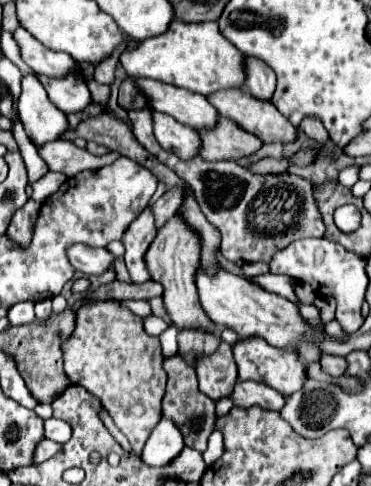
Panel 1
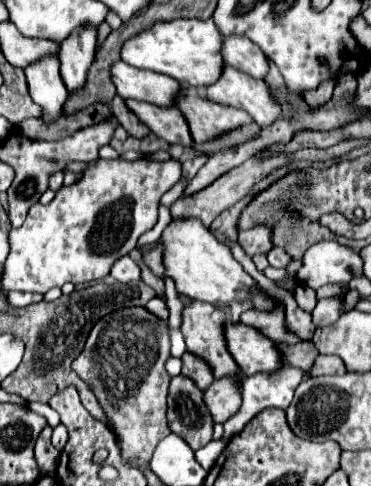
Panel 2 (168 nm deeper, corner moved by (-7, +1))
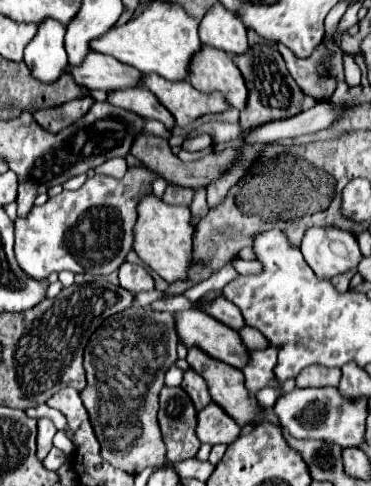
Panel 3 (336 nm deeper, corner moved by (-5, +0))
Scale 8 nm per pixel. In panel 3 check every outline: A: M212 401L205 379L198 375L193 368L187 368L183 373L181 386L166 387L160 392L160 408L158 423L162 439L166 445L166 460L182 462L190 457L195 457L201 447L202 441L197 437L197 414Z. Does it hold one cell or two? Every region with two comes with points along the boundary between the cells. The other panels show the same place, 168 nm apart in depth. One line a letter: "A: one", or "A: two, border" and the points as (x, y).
A: two, border (179, 386), (191, 399), (197, 412)

